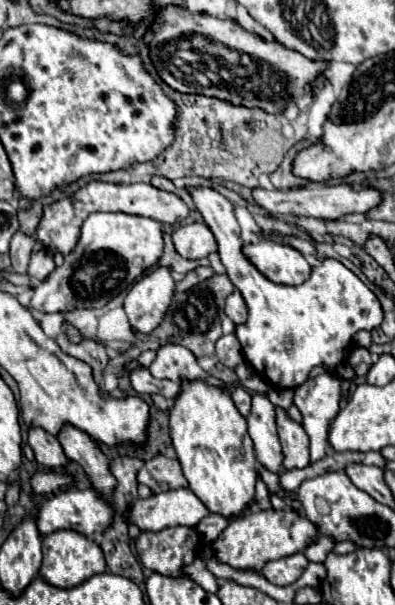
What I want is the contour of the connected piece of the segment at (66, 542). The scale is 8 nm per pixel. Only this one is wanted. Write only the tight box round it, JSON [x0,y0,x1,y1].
[40,529,106,589]

